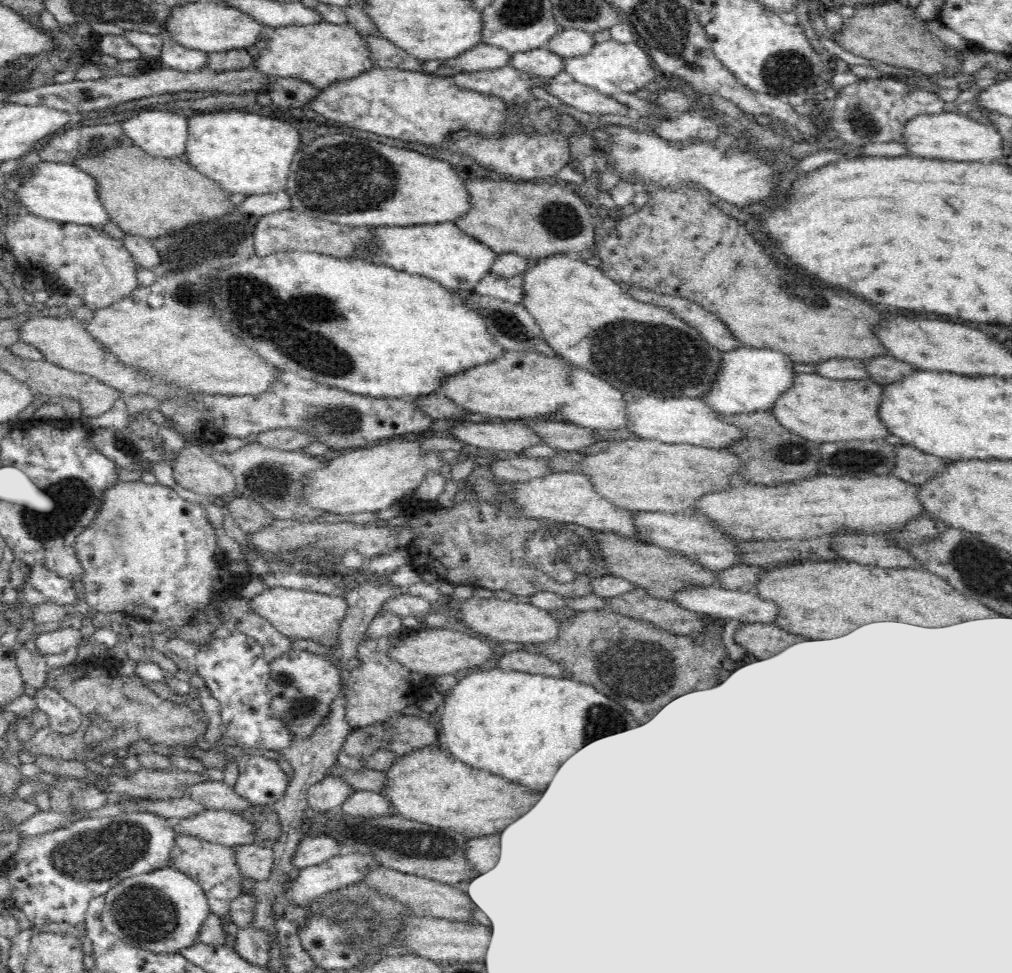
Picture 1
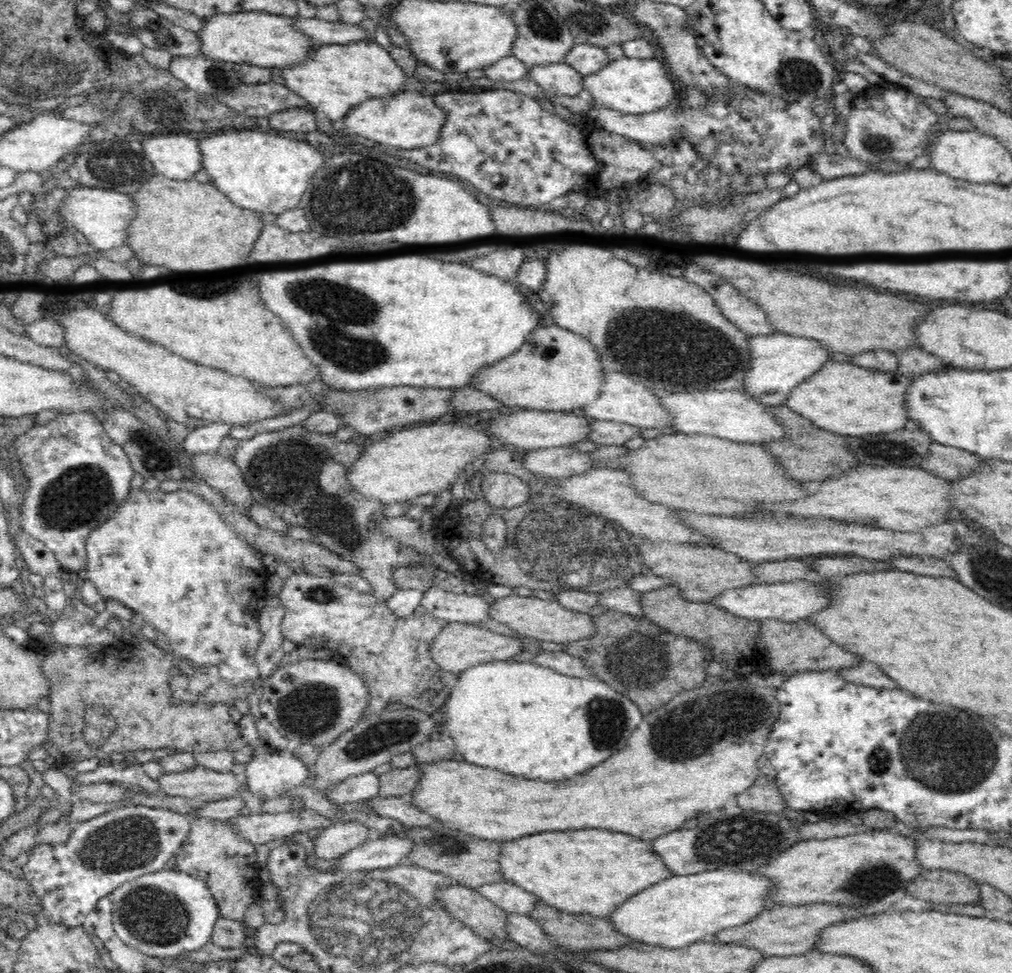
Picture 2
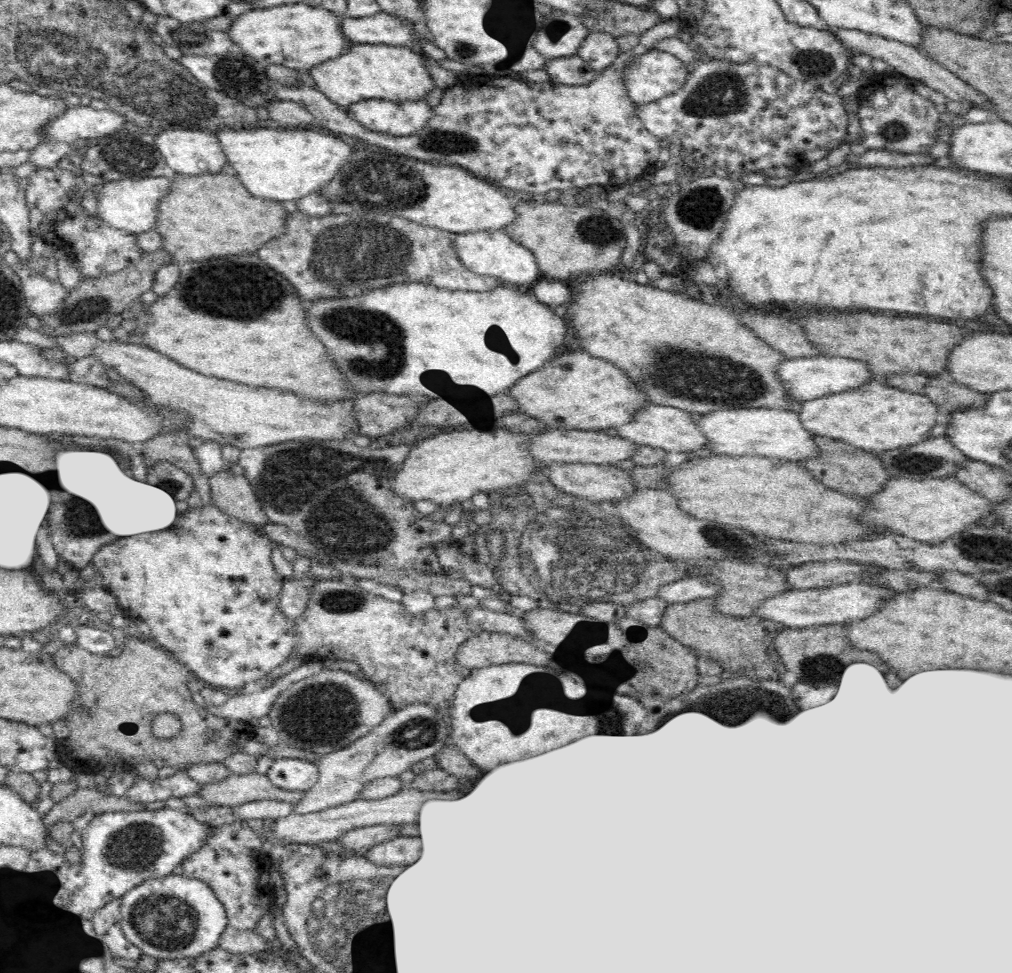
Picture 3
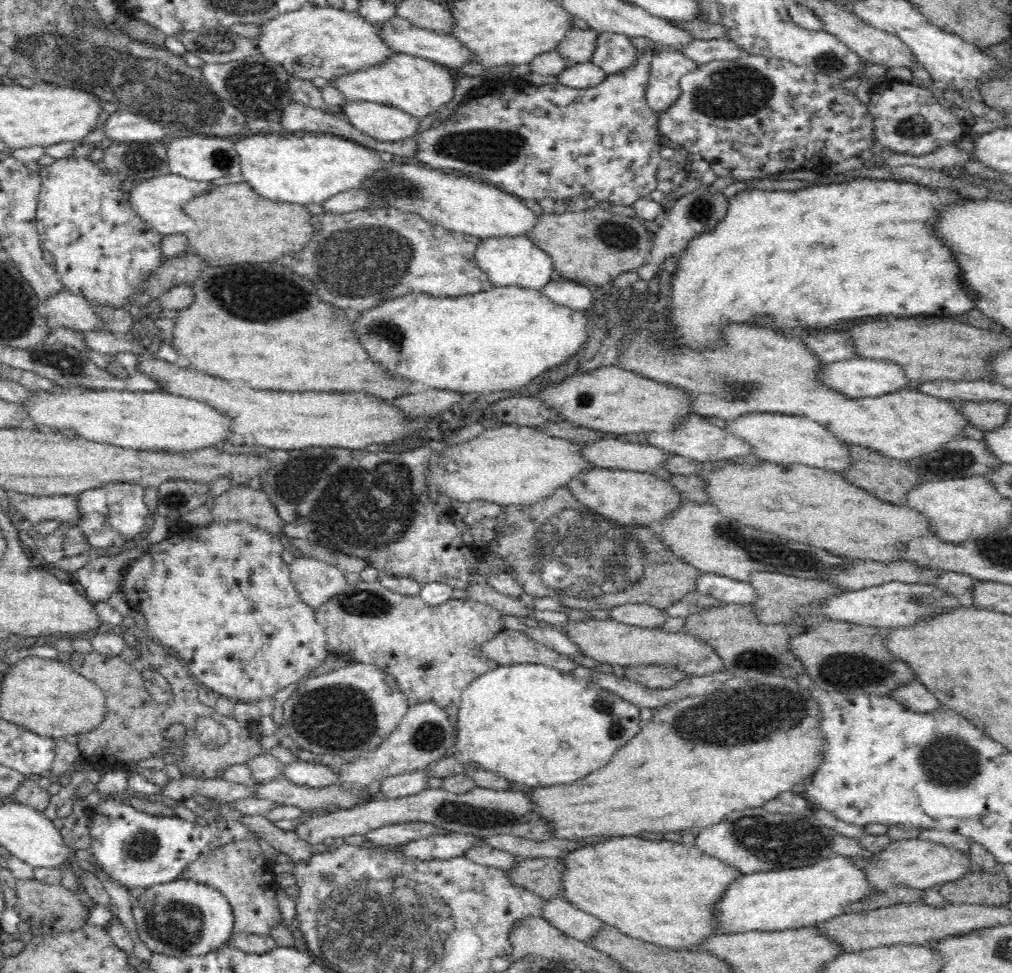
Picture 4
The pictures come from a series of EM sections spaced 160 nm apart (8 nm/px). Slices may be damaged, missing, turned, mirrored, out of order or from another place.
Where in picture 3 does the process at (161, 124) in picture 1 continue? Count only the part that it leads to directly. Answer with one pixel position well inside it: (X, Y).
(191, 153)

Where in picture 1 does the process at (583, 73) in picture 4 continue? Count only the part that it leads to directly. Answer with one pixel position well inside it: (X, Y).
(545, 64)

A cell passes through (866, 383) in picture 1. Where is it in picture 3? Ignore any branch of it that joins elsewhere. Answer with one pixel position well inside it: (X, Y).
(877, 418)

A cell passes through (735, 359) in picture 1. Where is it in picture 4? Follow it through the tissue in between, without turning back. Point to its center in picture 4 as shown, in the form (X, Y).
(858, 378)

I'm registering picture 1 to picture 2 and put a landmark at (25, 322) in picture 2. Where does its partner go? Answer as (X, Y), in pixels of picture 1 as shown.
(26, 338)

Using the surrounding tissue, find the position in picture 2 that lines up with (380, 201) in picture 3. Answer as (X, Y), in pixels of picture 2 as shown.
(381, 218)

